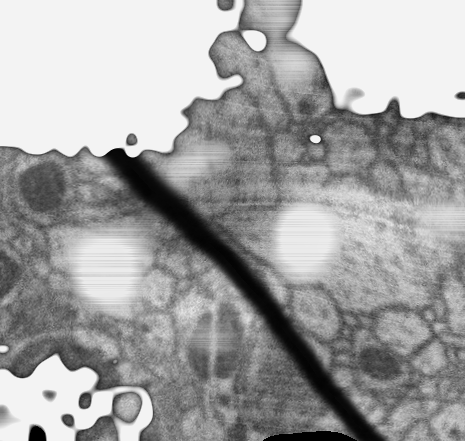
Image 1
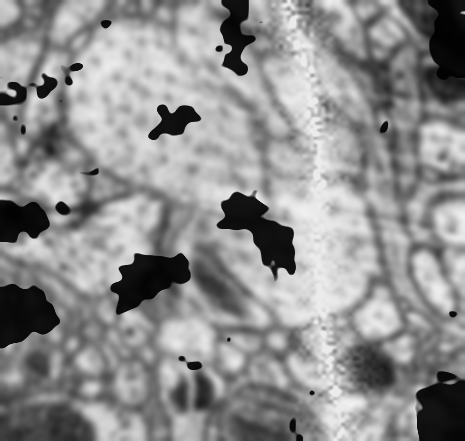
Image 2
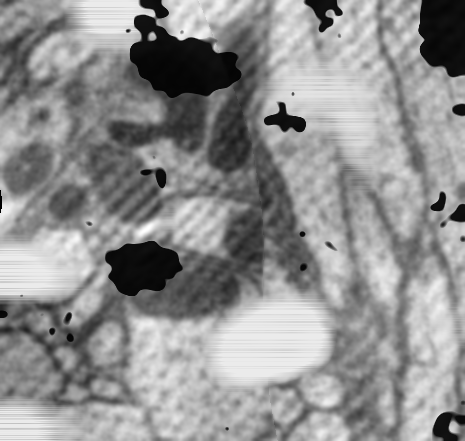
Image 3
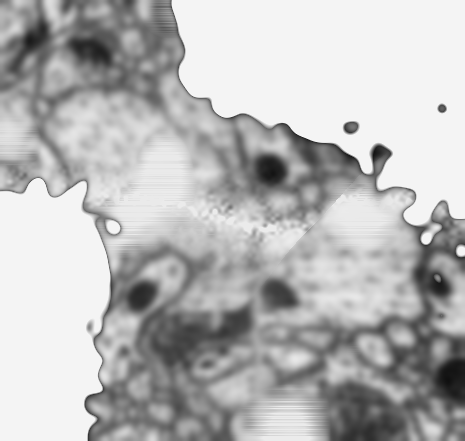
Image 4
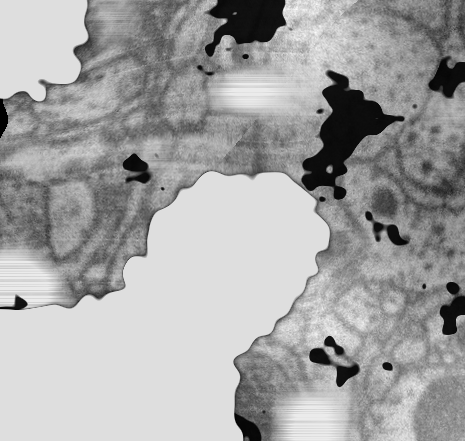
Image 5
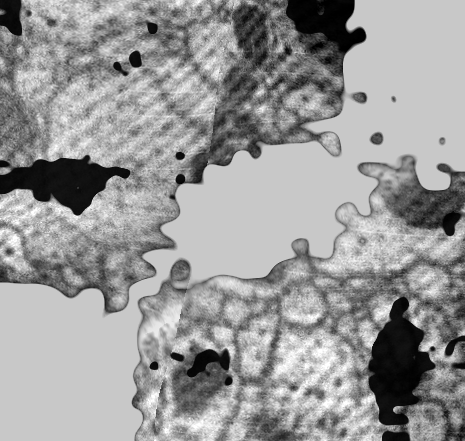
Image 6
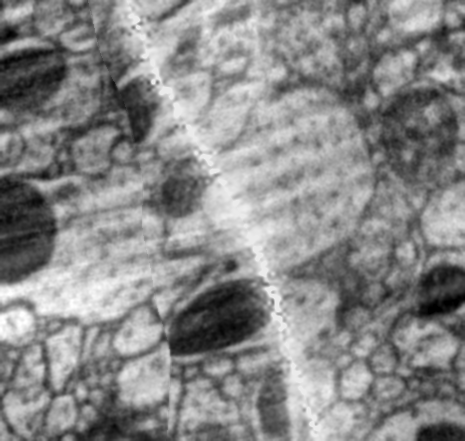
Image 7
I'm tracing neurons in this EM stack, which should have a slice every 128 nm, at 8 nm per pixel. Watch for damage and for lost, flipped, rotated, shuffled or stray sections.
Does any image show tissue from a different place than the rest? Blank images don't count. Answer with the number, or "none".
3

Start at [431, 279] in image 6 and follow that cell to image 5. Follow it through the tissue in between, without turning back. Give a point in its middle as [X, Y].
[69, 206]

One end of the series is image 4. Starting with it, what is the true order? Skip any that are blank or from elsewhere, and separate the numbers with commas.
4, 5, 2, 1, 7, 6

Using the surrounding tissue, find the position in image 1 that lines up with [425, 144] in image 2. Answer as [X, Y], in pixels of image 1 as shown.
[427, 138]

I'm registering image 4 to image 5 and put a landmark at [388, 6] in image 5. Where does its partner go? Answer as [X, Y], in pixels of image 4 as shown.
[94, 87]

